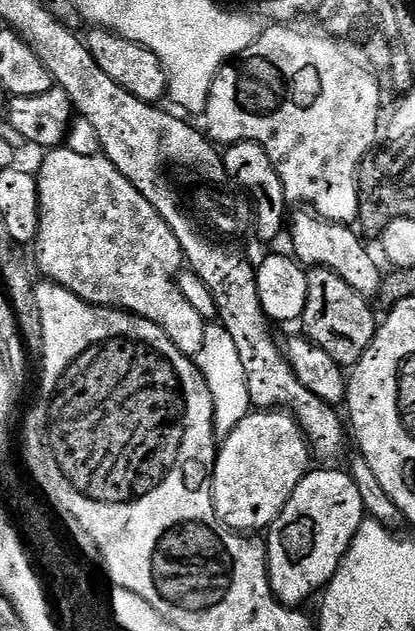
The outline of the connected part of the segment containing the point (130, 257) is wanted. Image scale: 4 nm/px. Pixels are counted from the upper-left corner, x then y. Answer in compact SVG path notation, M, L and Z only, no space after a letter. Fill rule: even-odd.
M60 147L44 152L42 154L43 162L37 168L37 180L39 182L39 235L33 242L33 249L36 249L35 257L39 260L39 269L43 272L42 276L46 280L52 281L55 285L65 287L69 291L73 291L73 295L77 295L81 300L89 302L89 304L105 309L118 309L124 313L134 313L136 317L144 317L153 323L157 323L157 327L161 327L161 331L165 331L165 335L169 335L169 339L173 339L173 343L184 353L186 357L198 358L201 351L201 343L205 343L205 331L208 322L203 320L201 315L197 315L197 310L189 303L189 299L185 299L185 295L181 295L179 290L179 282L177 280L181 270L185 265L185 258L181 251L181 243L177 243L177 235L173 235L173 231L165 223L165 219L161 219L161 215L153 207L153 203L149 203L149 199L145 199L145 195L141 195L141 191L137 191L137 187L133 187L133 183L125 175L121 175L121 171L117 171L117 167L113 167L113 163L109 163L109 159L102 155L97 157L86 157L85 155L76 155L73 151L69 151L66 147Z

